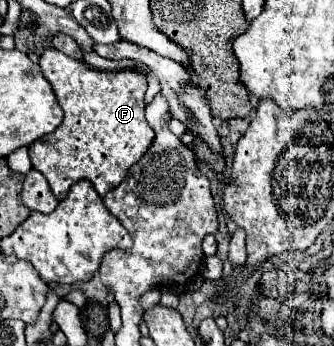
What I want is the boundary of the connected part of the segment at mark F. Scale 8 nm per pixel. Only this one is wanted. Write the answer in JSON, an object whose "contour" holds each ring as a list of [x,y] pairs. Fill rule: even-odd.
{"contour":[[[53,47],[43,51],[39,65],[65,111],[65,119],[57,131],[29,145],[33,167],[45,175],[59,201],[65,199],[69,187],[81,179],[91,181],[95,191],[103,197],[127,177],[129,169],[143,157],[155,137],[145,121],[143,95],[147,91],[147,77],[133,69],[91,69],[83,61]]]}

